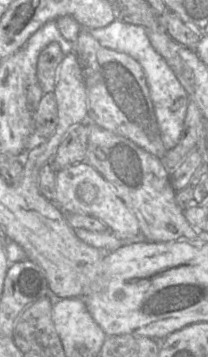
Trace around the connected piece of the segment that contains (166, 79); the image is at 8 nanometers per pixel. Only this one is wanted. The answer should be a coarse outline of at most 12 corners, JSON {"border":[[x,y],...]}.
{"border":[[143,26],[87,30],[142,66],[162,142],[181,137],[190,99]]}

